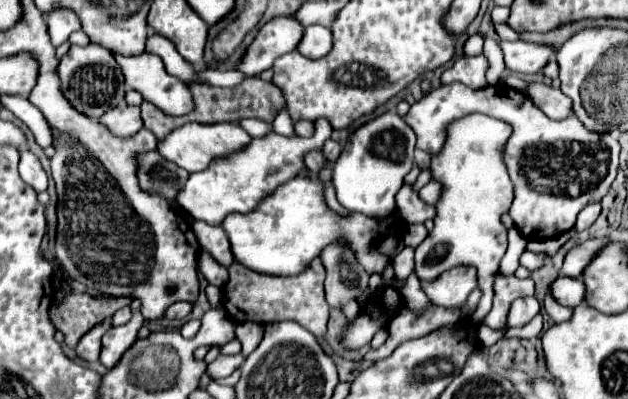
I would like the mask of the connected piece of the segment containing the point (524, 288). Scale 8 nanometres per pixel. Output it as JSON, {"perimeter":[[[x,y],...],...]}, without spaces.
{"perimeter":[[[497,271],[493,291],[493,307],[481,323],[491,329],[499,329],[505,325],[509,305],[519,297],[533,295],[533,279],[517,279],[515,275],[503,275]]]}

